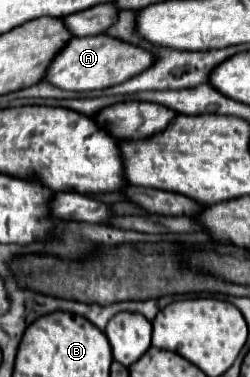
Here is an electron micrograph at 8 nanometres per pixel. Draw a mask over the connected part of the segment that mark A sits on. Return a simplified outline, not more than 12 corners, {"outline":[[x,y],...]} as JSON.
{"outline":[[108,35],[72,37],[42,81],[114,87],[152,55]]}

